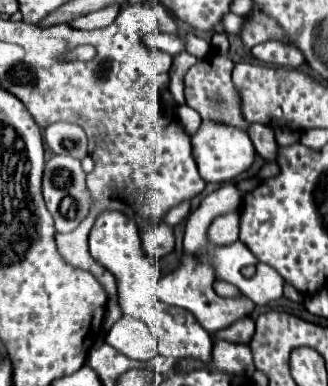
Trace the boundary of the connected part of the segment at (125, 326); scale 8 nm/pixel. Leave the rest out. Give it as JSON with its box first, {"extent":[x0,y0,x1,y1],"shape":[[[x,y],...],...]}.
{"extent":[105,315,156,363],"shape":[[[124,315],[108,331],[105,341],[120,353],[131,359],[148,363],[156,353],[156,339],[150,335],[150,329],[140,319]]]}

